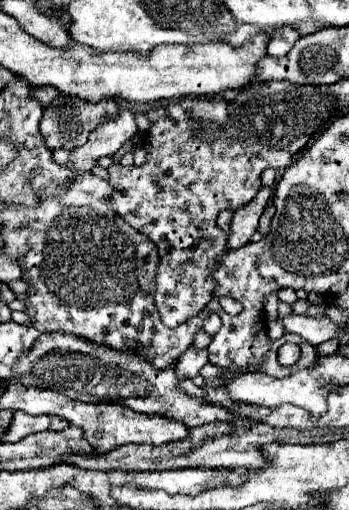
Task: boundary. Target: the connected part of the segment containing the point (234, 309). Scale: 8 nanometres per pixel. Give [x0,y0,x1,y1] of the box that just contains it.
[219,296,242,315]

